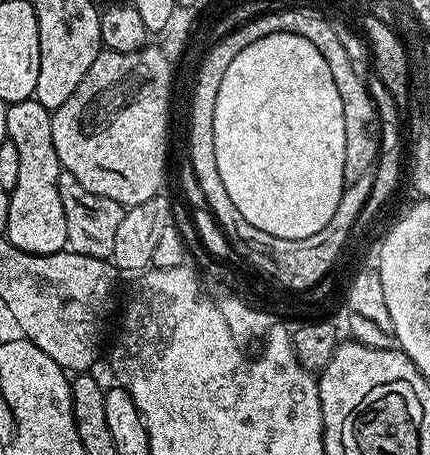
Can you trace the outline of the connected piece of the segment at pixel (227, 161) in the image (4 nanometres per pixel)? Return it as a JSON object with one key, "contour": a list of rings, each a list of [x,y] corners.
{"contour":[[[276,32],[267,38],[259,38],[259,42],[251,42],[247,50],[239,53],[235,62],[227,66],[227,74],[223,74],[223,82],[219,86],[219,98],[215,98],[213,129],[215,158],[219,165],[219,174],[223,177],[223,186],[227,186],[227,195],[231,197],[231,202],[235,202],[239,214],[243,214],[243,218],[247,218],[251,226],[264,230],[266,234],[275,234],[275,238],[311,238],[311,234],[319,234],[319,230],[323,230],[323,226],[331,222],[347,183],[345,178],[347,138],[343,130],[343,98],[339,98],[335,78],[331,78],[331,69],[327,66],[323,54],[319,54],[319,50],[315,50],[315,46],[307,42],[307,38],[294,32]]]}

